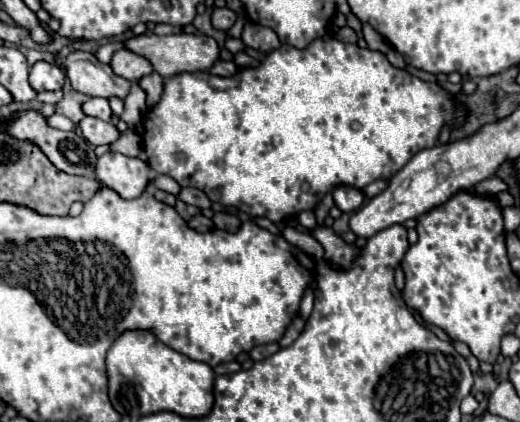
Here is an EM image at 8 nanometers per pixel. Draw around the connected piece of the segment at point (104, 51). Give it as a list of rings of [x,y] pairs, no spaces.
[[[113,41],[113,43],[107,43],[107,45],[101,45],[99,47],[99,51],[95,53],[97,55],[97,59],[101,61],[101,63],[111,63],[111,55],[115,53],[115,51],[119,51],[119,49],[123,49],[125,45],[123,45],[123,41]]]

